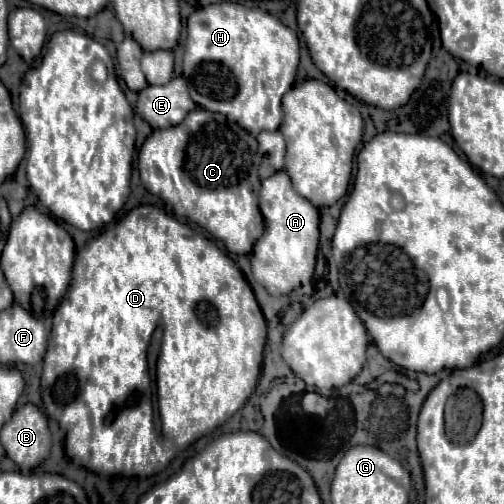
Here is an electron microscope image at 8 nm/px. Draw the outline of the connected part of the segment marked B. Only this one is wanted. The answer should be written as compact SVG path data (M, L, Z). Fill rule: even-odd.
M33 403L19 407L1 429L1 445L23 473L35 469L51 451L47 417Z

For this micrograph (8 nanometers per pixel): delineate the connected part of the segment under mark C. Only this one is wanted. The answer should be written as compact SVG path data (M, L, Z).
M201 107L177 127L155 129L139 151L139 173L147 191L161 197L178 220L201 225L235 255L249 255L265 229L259 211L259 165L257 139L229 125L225 115Z

